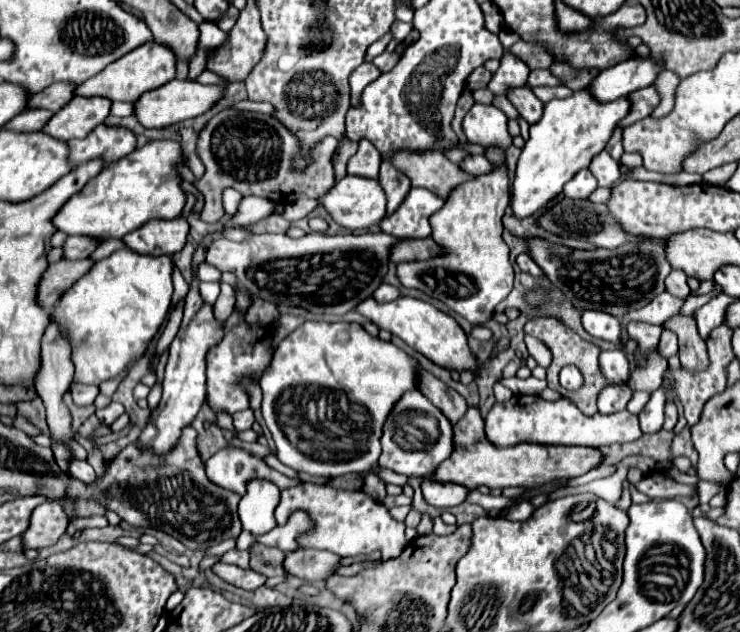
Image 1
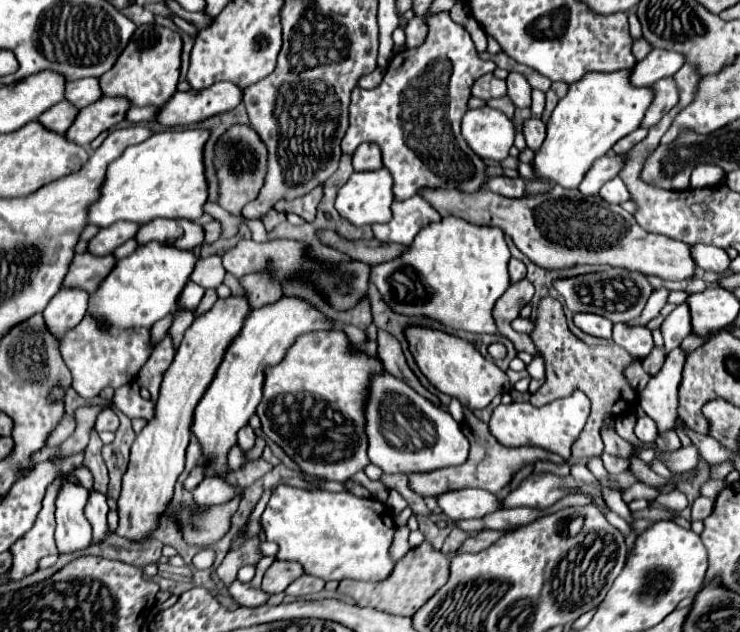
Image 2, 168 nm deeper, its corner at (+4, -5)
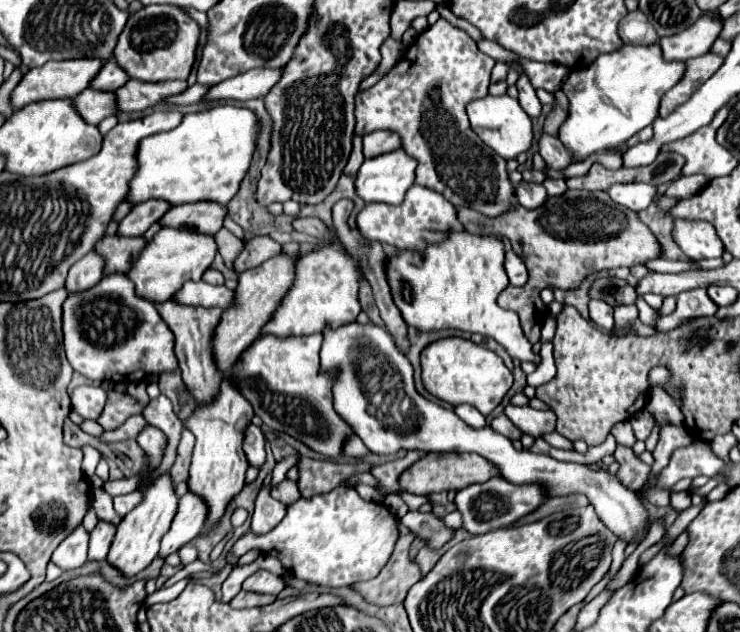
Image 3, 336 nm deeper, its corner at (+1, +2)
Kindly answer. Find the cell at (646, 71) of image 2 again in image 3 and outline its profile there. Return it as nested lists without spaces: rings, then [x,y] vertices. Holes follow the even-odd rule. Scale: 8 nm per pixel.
[[[702,17],[692,29],[686,29],[682,35],[660,39],[664,61],[686,61],[700,57],[710,51],[712,43],[720,33],[720,23],[710,17]]]

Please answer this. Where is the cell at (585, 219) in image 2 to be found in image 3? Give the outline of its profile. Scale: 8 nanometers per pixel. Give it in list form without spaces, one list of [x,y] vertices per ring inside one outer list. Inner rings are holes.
[[[568,189],[564,195],[548,197],[546,203],[536,209],[514,205],[500,217],[486,217],[470,207],[458,207],[458,219],[472,233],[498,233],[510,239],[514,253],[524,259],[530,273],[528,283],[524,287],[504,289],[498,297],[498,305],[518,313],[522,331],[532,345],[538,343],[542,329],[542,317],[534,301],[540,299],[544,287],[574,289],[594,271],[644,265],[658,259],[662,253],[660,241],[640,221],[638,213],[624,205],[616,205],[606,191],[592,193],[586,189]]]

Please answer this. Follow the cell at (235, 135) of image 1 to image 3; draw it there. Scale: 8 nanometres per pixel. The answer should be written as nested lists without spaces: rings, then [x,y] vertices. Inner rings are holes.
[[[220,229],[220,231],[214,235],[214,239],[216,239],[218,251],[220,251],[220,255],[224,257],[226,265],[232,267],[232,261],[234,261],[234,257],[236,257],[236,253],[240,251],[240,247],[244,247],[244,243],[242,243],[232,231],[226,231],[226,229]]]

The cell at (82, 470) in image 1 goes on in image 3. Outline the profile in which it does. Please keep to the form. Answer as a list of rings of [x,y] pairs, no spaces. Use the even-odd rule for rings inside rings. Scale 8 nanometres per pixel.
[[[98,521],[94,531],[90,533],[90,549],[88,549],[88,559],[104,559],[110,551],[112,539],[116,535],[116,525],[108,521]]]

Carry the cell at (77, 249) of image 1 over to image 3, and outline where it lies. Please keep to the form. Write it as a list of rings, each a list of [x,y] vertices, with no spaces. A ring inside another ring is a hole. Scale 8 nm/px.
[[[156,199],[144,201],[144,203],[132,207],[132,211],[118,223],[118,235],[122,235],[122,237],[140,237],[168,209],[170,209],[170,205],[166,201],[156,201]]]

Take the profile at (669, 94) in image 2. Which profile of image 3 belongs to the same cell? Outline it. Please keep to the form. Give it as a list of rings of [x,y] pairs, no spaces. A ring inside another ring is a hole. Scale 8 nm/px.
[[[706,53],[702,57],[688,59],[686,61],[686,69],[684,69],[684,77],[662,97],[660,117],[668,117],[678,105],[688,101],[688,97],[692,97],[692,93],[708,77],[712,77],[712,73],[716,73],[716,69],[720,65],[722,65],[722,59],[718,55],[714,55],[714,53]]]

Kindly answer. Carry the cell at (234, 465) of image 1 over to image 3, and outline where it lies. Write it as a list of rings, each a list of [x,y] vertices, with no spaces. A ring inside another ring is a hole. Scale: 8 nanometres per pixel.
[[[186,493],[180,497],[176,517],[172,521],[170,531],[164,535],[160,555],[166,557],[174,551],[178,551],[182,545],[186,545],[190,539],[194,539],[206,525],[208,519],[208,503],[196,495],[196,493]]]

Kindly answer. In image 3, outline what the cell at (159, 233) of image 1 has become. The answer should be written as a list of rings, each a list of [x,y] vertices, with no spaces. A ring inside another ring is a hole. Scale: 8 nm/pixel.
[[[198,201],[196,205],[174,205],[158,221],[162,227],[196,229],[198,233],[214,235],[222,227],[226,207],[212,205],[210,201]]]

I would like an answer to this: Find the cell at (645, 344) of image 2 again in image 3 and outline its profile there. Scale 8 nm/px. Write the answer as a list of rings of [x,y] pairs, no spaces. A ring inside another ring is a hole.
[[[620,305],[614,309],[614,321],[616,321],[616,329],[630,329],[630,325],[638,319],[638,309],[636,305]]]

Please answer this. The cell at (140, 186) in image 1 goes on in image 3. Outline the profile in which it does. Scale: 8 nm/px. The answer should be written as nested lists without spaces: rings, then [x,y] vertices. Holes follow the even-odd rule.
[[[220,105],[204,113],[188,113],[182,123],[166,133],[144,137],[136,151],[136,173],[130,181],[126,201],[138,205],[148,199],[162,199],[170,205],[196,203],[196,201],[214,201],[226,205],[238,191],[238,185],[250,165],[252,151],[256,145],[256,115],[248,109]]]

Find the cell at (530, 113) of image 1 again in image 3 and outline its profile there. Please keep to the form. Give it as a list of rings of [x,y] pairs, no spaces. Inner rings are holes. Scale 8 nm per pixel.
[[[542,133],[542,137],[538,139],[538,147],[540,147],[540,155],[544,157],[544,161],[550,169],[562,169],[572,161],[568,157],[568,151],[564,149],[564,145],[560,145],[558,137],[554,137],[550,133]]]

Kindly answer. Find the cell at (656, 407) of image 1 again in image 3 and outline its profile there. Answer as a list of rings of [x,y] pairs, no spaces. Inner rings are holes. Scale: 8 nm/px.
[[[642,409],[642,411],[636,413],[636,415],[632,415],[632,417],[630,417],[630,423],[632,423],[632,427],[634,427],[636,439],[640,439],[640,441],[644,441],[644,439],[652,433],[652,429],[654,429],[654,417],[652,417],[646,409]]]

